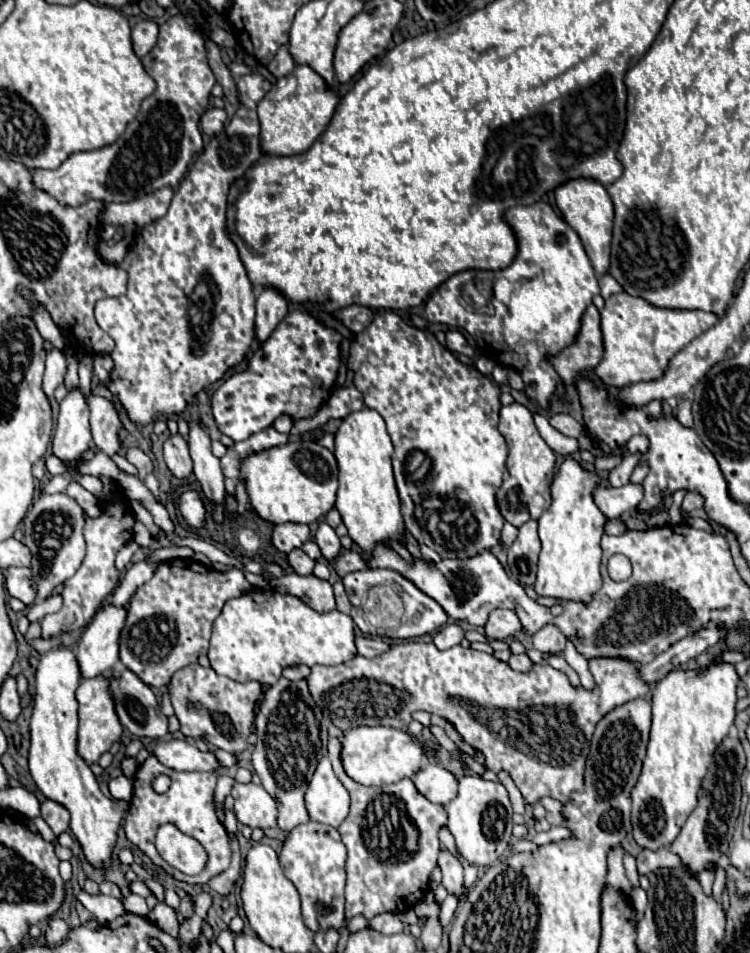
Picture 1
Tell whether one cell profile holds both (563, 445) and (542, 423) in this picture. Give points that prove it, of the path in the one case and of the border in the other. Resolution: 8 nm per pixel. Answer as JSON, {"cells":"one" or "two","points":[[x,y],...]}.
{"cells":"one","points":[[551,435]]}

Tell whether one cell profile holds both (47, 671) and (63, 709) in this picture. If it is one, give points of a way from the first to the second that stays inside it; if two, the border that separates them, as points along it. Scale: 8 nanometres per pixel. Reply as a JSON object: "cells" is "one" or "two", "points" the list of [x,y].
{"cells":"one","points":[[58,690]]}

